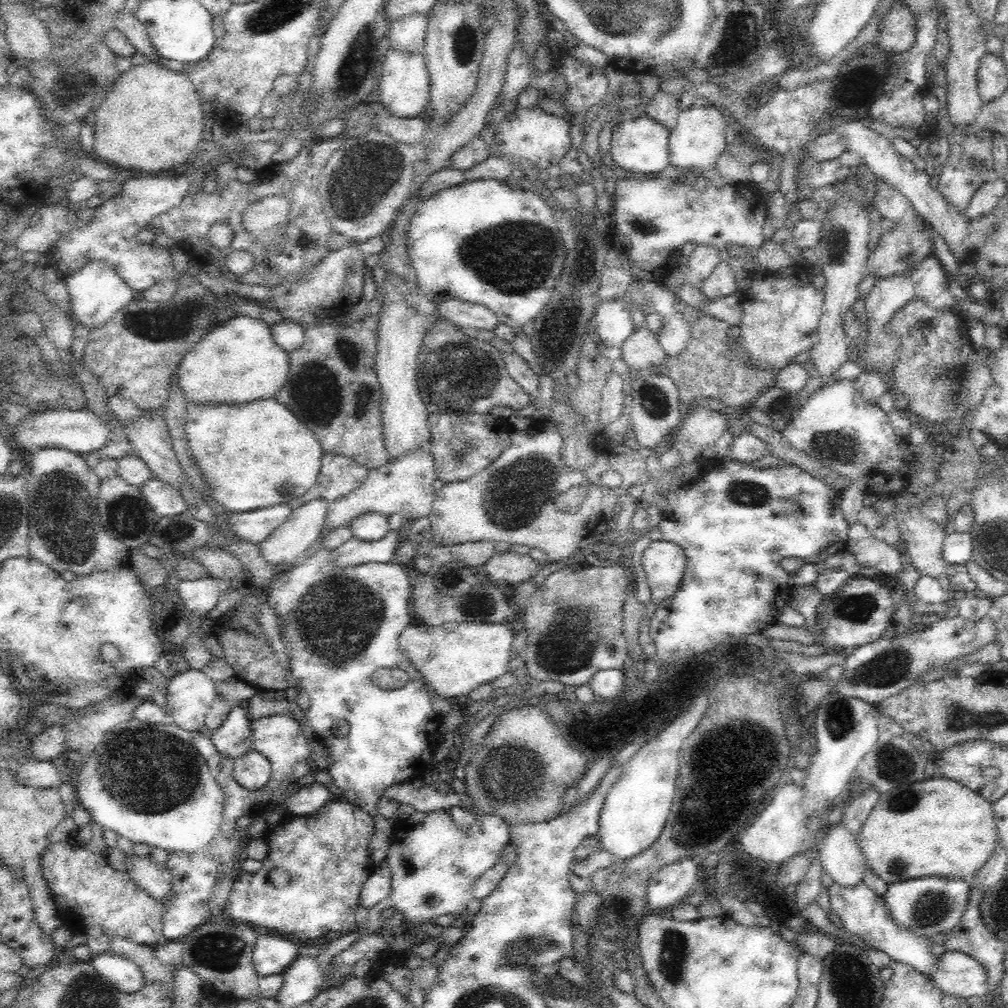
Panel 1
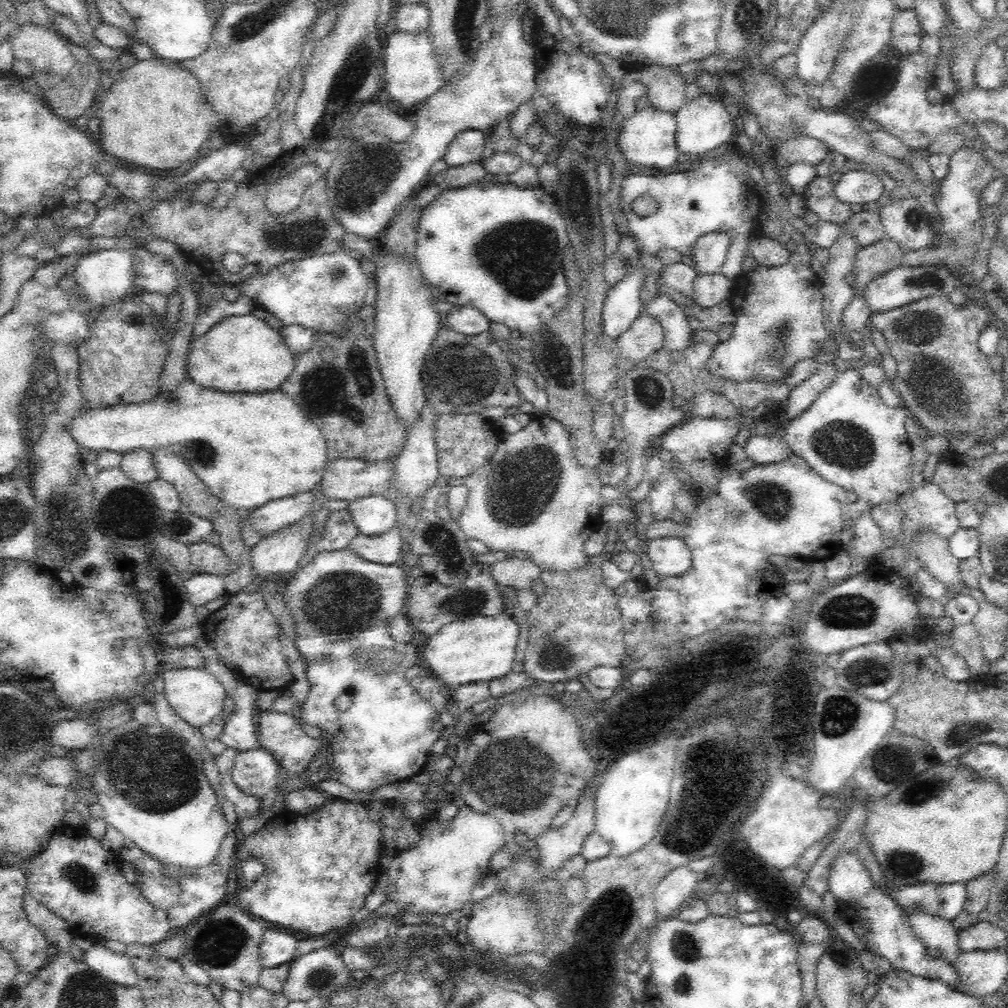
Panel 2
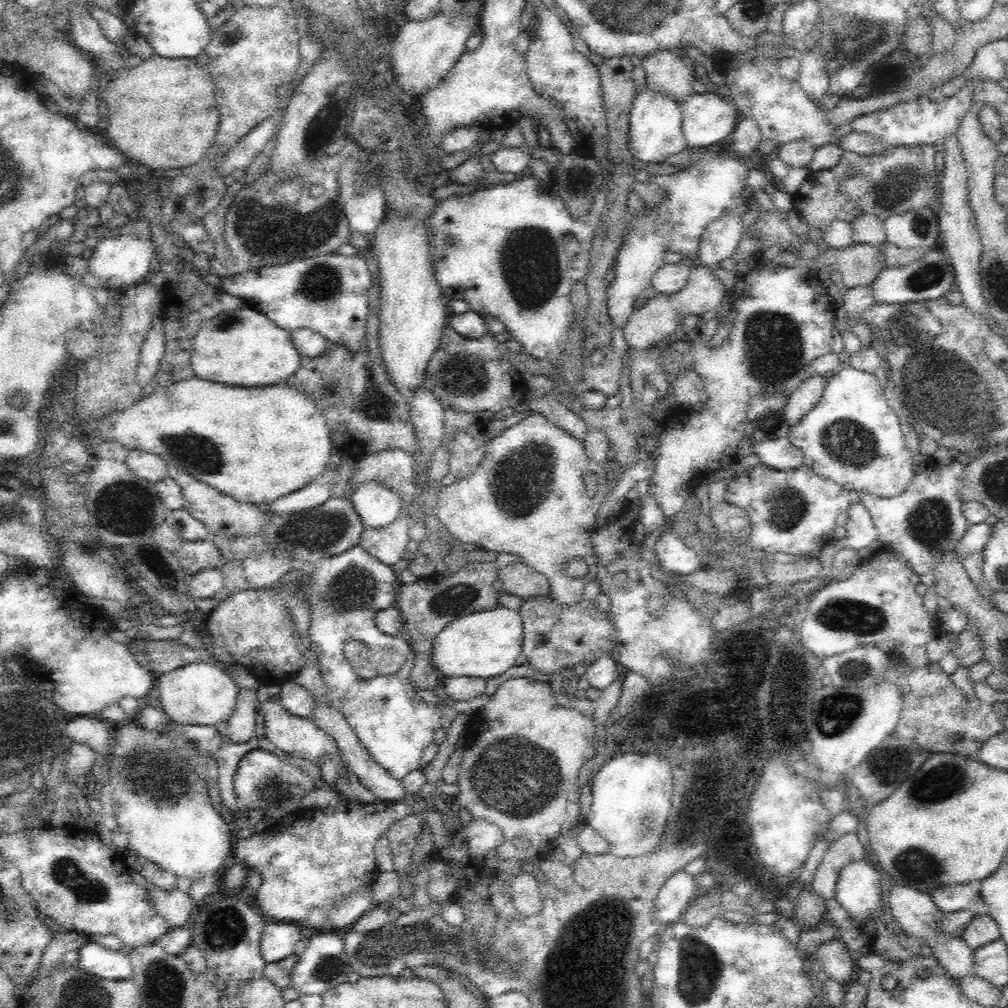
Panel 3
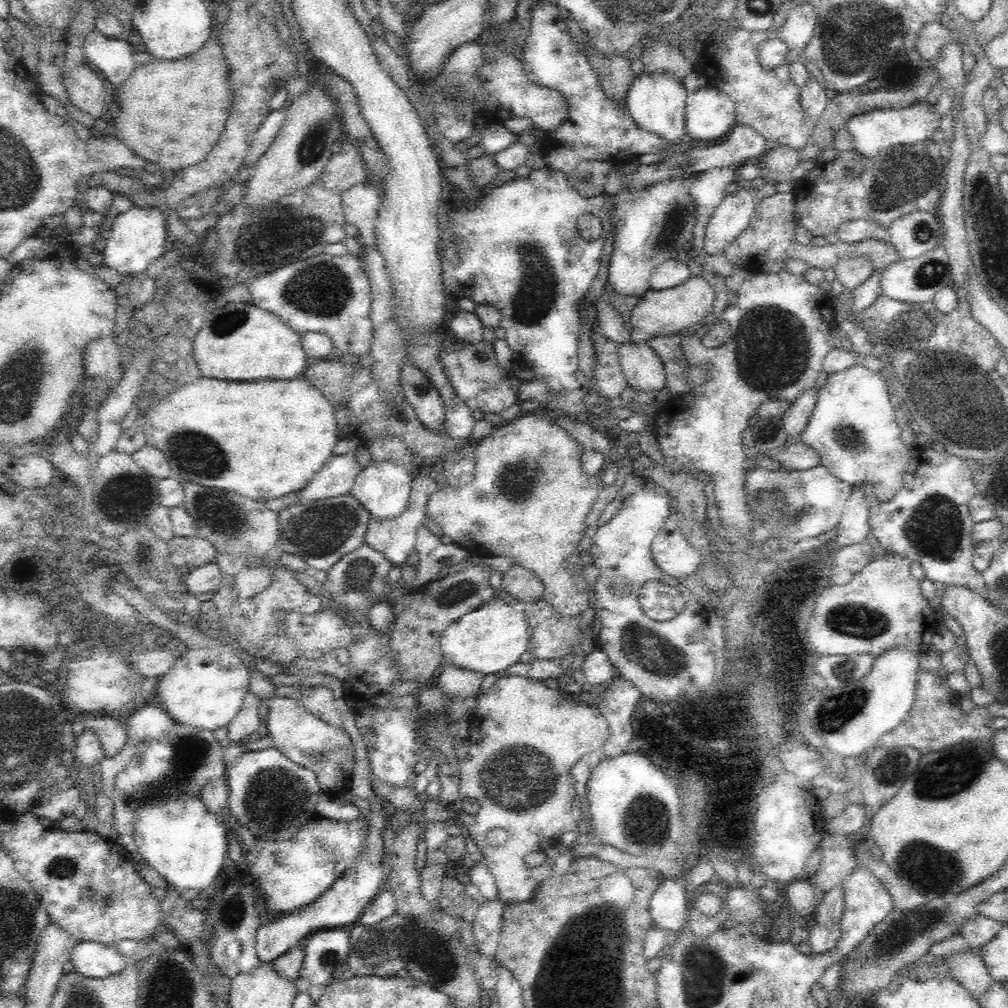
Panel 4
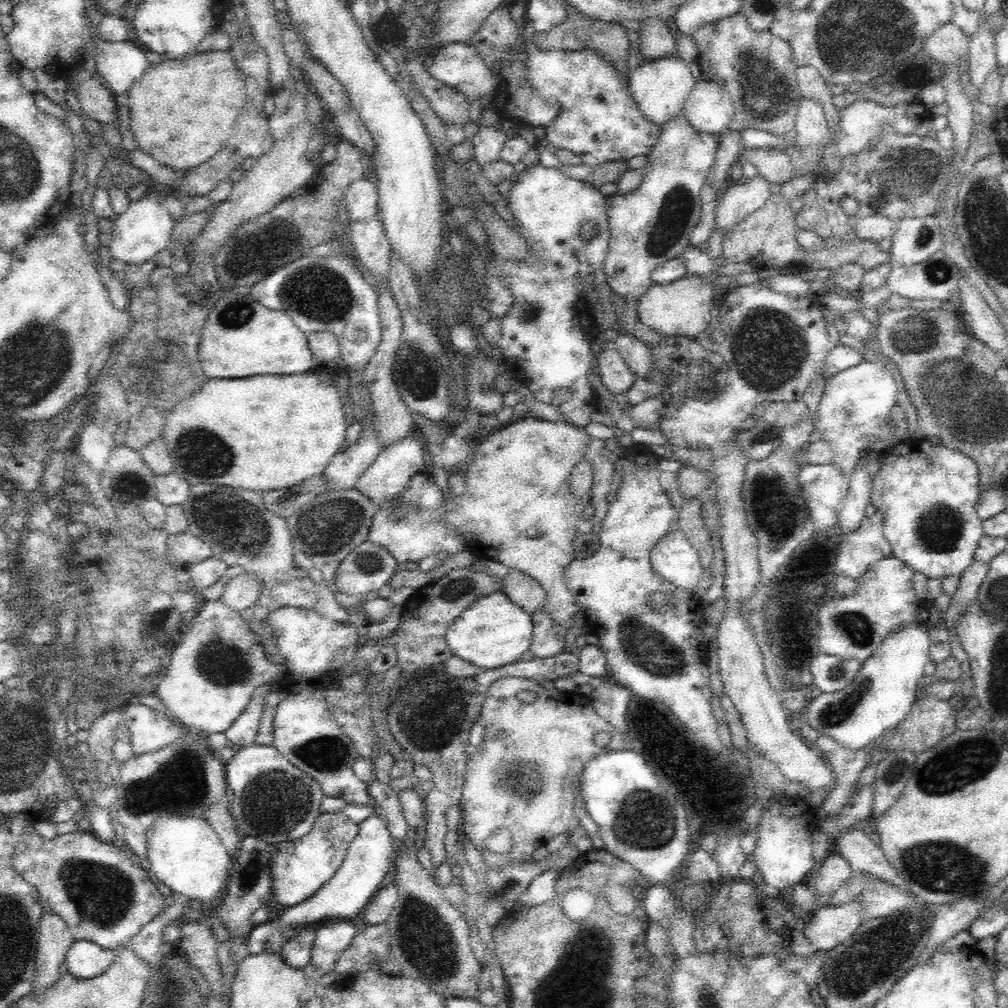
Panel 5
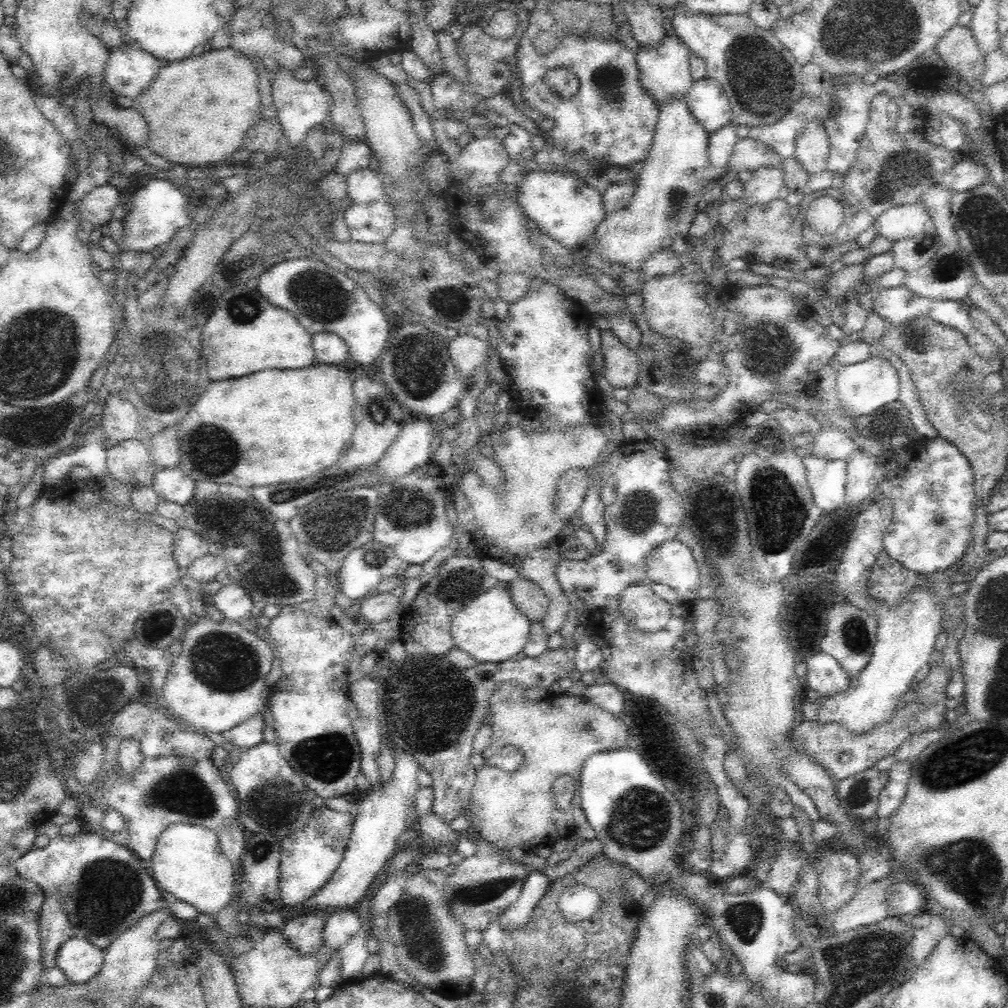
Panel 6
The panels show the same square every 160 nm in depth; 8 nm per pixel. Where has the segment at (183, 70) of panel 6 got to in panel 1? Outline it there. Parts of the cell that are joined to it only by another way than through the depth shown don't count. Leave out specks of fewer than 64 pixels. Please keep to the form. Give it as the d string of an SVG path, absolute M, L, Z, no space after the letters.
M146 60L140 65L134 65L120 73L118 80L106 91L106 98L94 108L95 124L93 124L94 142L92 155L115 168L130 170L140 169L148 173L153 170L186 169L196 160L186 160L188 154L202 140L204 128L204 112L198 92L194 90L188 76L179 71L162 68L157 61Z

